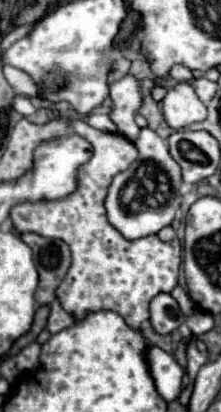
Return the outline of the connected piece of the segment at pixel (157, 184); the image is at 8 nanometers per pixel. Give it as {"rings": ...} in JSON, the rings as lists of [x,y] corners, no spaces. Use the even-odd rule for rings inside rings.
{"rings":[[[141,129],[135,147],[139,151],[139,159],[113,179],[105,201],[111,225],[119,229],[127,239],[141,239],[171,225],[177,205],[181,203],[181,167],[169,155],[167,143],[155,131]]]}

